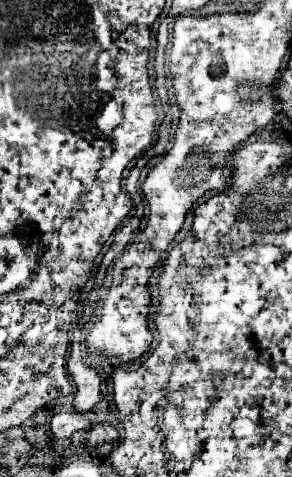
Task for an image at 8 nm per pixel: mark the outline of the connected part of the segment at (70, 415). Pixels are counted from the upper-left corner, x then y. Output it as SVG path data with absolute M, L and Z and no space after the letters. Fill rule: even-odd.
M58 411L52 417L52 433L60 439L70 439L74 431L90 429L90 421L78 411Z

